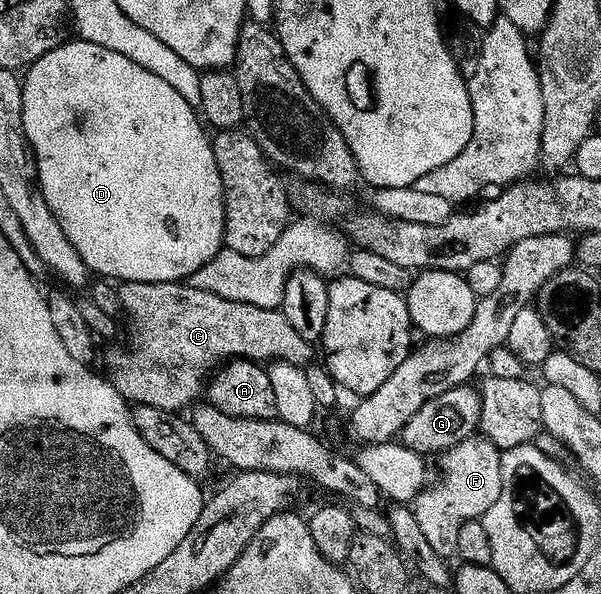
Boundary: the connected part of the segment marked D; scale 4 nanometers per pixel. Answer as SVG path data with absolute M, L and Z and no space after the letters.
M76 38L61 44L33 64L27 69L22 83L24 129L36 162L40 188L44 191L50 210L54 210L54 218L58 218L62 230L66 230L66 238L74 242L74 250L78 250L82 262L86 262L89 273L96 275L97 272L100 278L125 284L178 284L191 281L192 276L211 263L218 253L225 251L228 215L224 209L224 183L218 170L218 162L214 158L212 140L204 133L205 125L197 109L190 102L186 102L186 98L182 98L182 94L178 94L178 90L174 90L170 82L162 82L158 74L150 74L150 70L138 66L138 62L130 62L130 58L122 58L122 54L114 54L114 50L106 50L102 46L94 46Z

